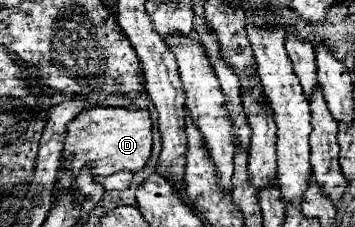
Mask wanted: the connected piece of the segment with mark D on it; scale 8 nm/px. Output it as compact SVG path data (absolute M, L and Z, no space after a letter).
M95 107L81 111L69 125L65 133L65 145L61 149L61 167L71 171L75 179L83 167L91 167L93 175L113 175L117 171L141 171L151 157L151 119L149 111L131 111L123 107Z

